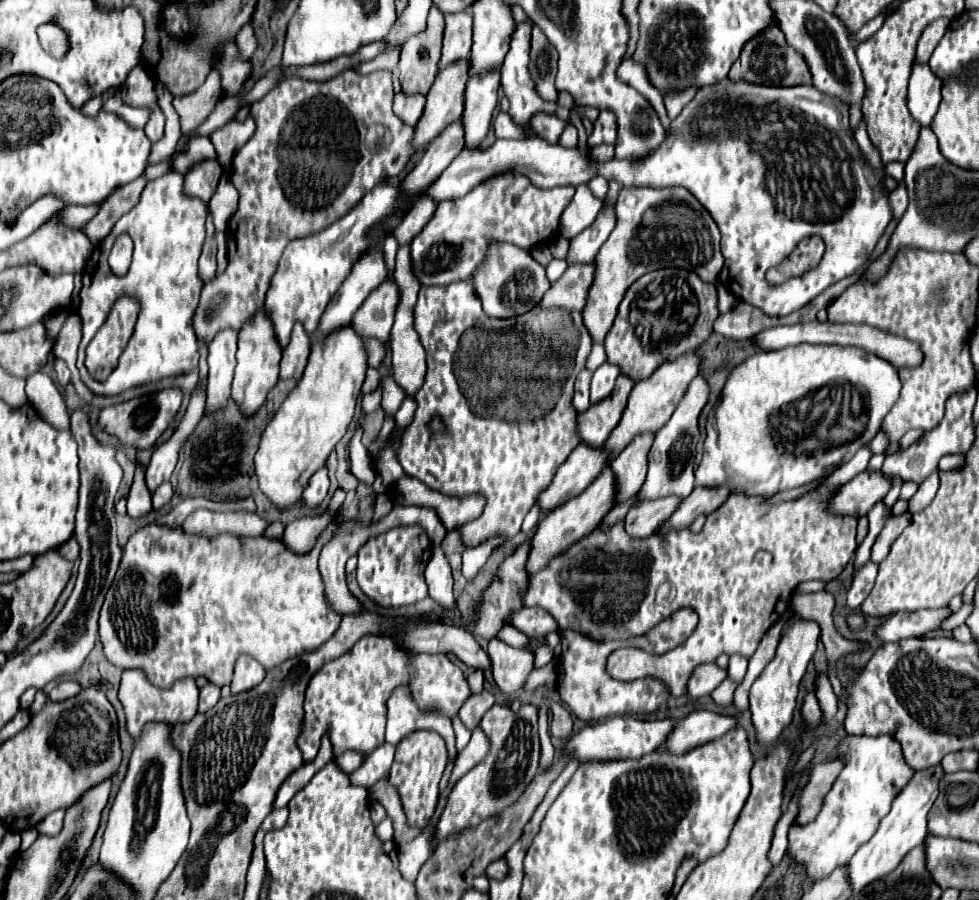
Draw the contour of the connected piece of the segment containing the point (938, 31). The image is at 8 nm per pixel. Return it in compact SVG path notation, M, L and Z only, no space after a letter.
M932 22L924 28L920 40L918 40L916 48L916 60L922 64L926 64L930 60L936 44L940 42L947 31L947 23Z

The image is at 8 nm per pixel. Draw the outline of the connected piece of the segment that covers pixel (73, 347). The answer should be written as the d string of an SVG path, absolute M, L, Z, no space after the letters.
M70 314L66 318L62 330L58 332L58 338L56 338L56 344L54 344L54 356L62 358L68 364L72 374L74 374L74 370L78 372L78 368L76 368L76 352L78 352L80 338L82 338L80 318L78 318L78 314Z

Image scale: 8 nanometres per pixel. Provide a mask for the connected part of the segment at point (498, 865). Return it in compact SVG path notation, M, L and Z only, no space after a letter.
M500 858L500 860L496 860L496 862L492 862L488 868L486 868L486 876L490 878L490 880L504 880L506 878L506 874L508 874L508 862L506 862L506 858Z

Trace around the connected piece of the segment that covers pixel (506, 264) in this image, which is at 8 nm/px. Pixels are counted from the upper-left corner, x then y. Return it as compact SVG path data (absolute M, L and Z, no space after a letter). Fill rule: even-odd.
M512 244L490 246L486 260L482 262L482 266L478 266L472 280L474 280L478 296L482 298L482 304L486 306L486 314L490 318L510 318L510 316L518 316L518 314L532 310L540 302L546 288L530 290L530 286L526 286L526 284L550 284L546 278L544 266L538 264L530 256L530 252L526 252L518 246L512 246ZM482 282L486 282L486 286L482 286Z

